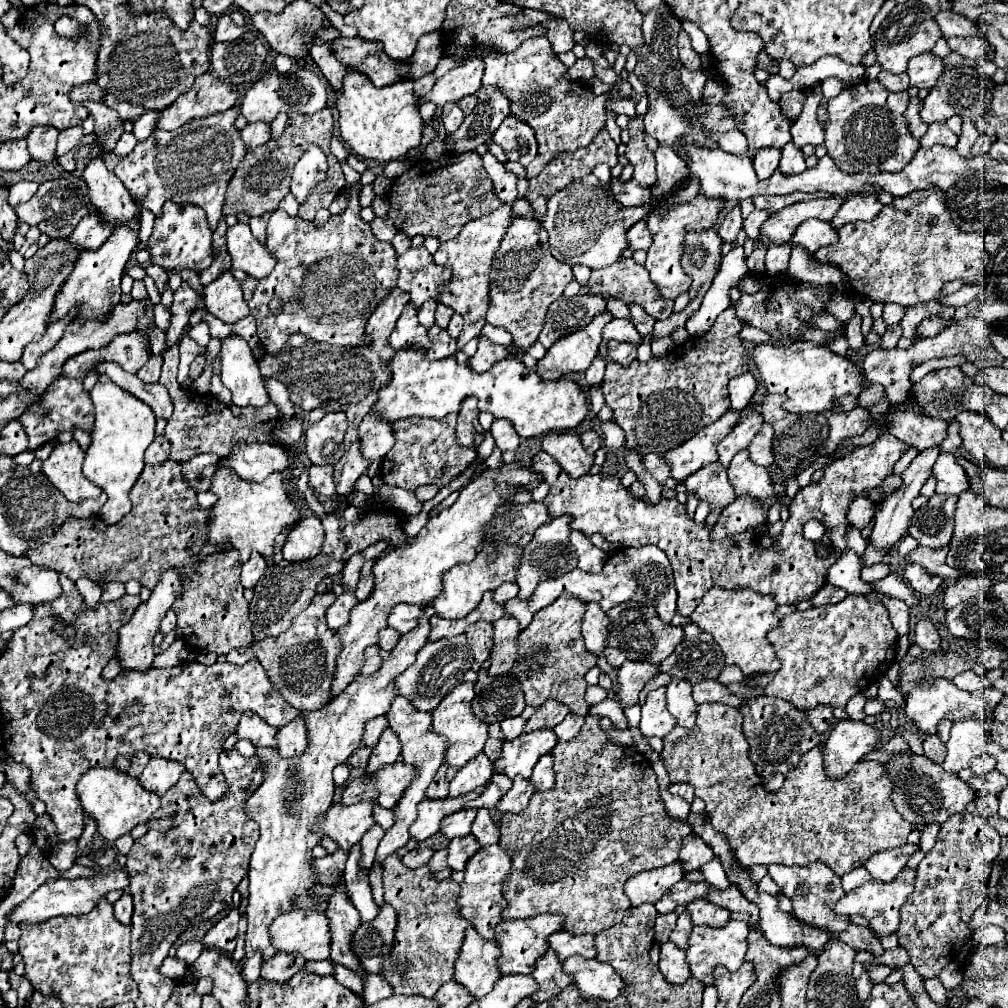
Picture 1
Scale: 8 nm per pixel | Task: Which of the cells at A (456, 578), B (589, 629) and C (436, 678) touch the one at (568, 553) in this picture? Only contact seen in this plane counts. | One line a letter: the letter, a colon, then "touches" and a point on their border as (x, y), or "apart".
A: touches (516, 564)
B: apart
C: apart

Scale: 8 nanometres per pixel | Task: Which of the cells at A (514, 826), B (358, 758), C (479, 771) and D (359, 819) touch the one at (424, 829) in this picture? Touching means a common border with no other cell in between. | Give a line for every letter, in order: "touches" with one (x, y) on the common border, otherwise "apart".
A: apart
B: apart
C: touches (464, 793)
D: apart

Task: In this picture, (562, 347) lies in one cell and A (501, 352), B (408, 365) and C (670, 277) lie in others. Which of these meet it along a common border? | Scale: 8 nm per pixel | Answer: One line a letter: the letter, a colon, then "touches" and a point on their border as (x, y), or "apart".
A: apart
B: touches (547, 381)
C: apart

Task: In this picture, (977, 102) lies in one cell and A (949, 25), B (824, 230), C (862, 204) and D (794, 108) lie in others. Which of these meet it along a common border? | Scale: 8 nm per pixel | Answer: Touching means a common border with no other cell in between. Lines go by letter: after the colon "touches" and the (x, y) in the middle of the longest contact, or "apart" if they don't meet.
A: apart
B: apart
C: apart
D: apart

